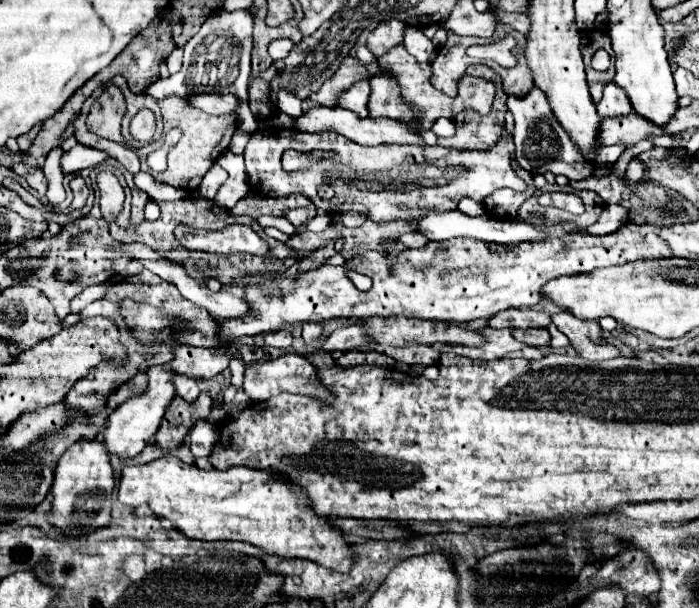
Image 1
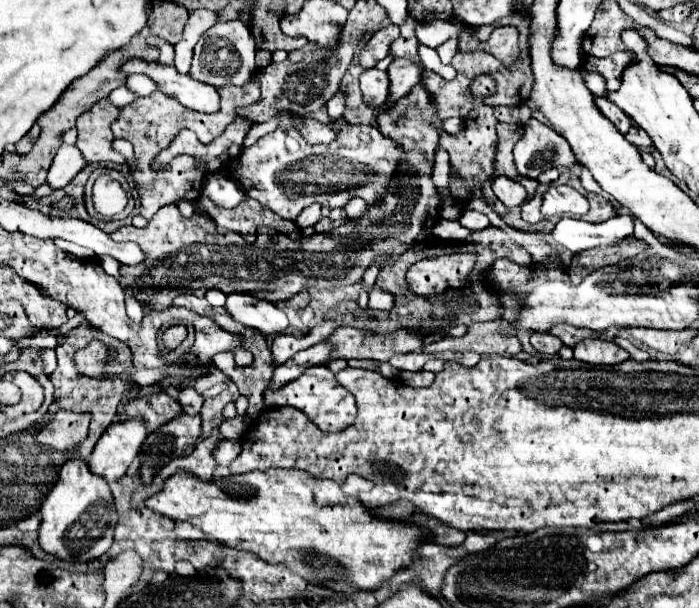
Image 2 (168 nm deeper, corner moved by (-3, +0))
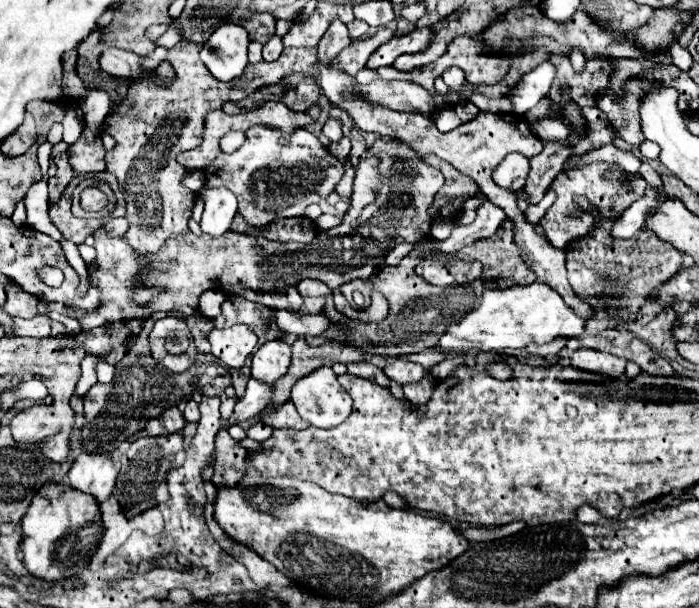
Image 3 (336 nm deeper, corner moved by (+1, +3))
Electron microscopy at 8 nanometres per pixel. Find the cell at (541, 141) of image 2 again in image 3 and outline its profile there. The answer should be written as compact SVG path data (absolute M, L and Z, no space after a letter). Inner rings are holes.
M513 152L509 154L493 172L493 180L495 184L499 184L505 190L519 190L525 184L527 178L527 168L529 168L529 160L519 154Z

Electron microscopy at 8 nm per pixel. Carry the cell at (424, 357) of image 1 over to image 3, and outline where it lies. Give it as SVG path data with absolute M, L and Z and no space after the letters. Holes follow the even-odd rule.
M393 358L387 360L387 366L383 368L385 376L393 382L397 382L399 386L411 384L411 382L421 382L421 378L425 376L423 368L415 362L407 362L405 358Z

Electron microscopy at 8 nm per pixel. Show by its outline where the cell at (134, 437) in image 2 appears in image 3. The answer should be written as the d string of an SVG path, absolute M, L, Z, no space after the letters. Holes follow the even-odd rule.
M81 452L75 458L71 470L67 472L65 484L69 484L79 492L87 492L95 496L95 500L101 504L111 496L115 478L117 478L117 468L113 466L111 456L105 456L105 454L93 456L93 454Z

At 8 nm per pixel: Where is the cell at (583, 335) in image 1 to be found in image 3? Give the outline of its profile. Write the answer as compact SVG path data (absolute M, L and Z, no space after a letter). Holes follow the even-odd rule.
M587 348L573 352L573 358L571 358L571 366L585 370L585 372L603 374L609 378L619 378L625 372L625 364L627 360L623 358L617 358L605 352L597 352L597 350L587 350Z

